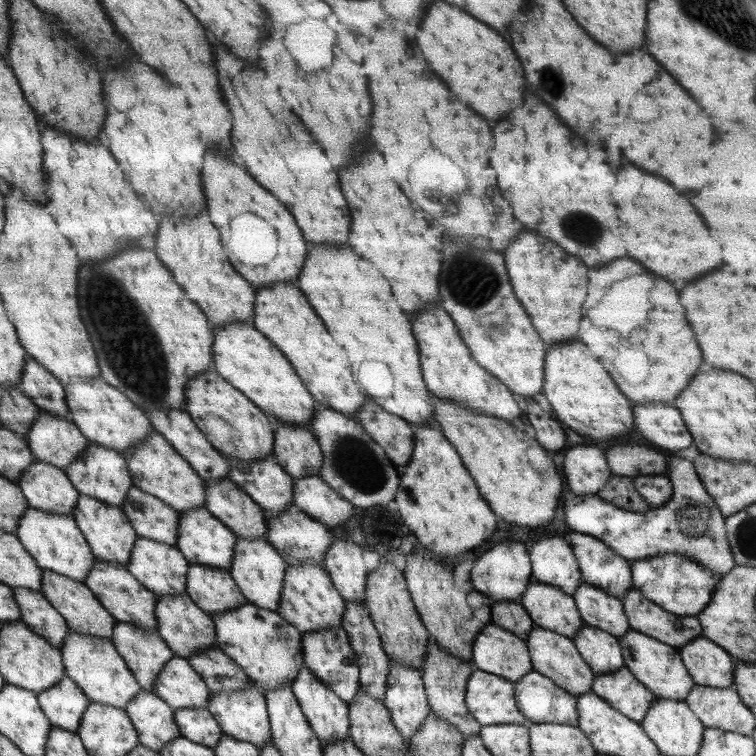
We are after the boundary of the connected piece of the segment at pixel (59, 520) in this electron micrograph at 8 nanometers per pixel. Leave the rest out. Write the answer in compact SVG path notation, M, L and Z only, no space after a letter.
M27 506L23 517L17 523L15 536L40 571L51 571L71 581L83 583L96 561L81 532L77 530L73 518L69 516L45 513Z

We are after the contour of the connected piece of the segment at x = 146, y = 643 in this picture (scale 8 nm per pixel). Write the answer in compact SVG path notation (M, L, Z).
M116 621L110 642L140 688L150 692L165 663L174 657L155 630L140 630L128 622Z

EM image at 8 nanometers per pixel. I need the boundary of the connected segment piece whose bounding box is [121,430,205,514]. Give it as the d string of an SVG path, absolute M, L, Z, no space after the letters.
M152 430L138 444L134 444L121 452L121 456L125 459L126 467L132 478L132 486L138 488L141 492L158 498L177 514L185 513L191 508L203 507L205 501L204 481L155 430Z

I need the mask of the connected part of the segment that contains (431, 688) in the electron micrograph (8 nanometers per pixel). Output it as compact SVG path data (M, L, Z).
M428 640L420 670L428 707L437 718L452 724L463 740L477 735L480 729L480 724L471 716L465 704L466 682L472 671L473 666L469 662L461 662L443 653L433 640Z

